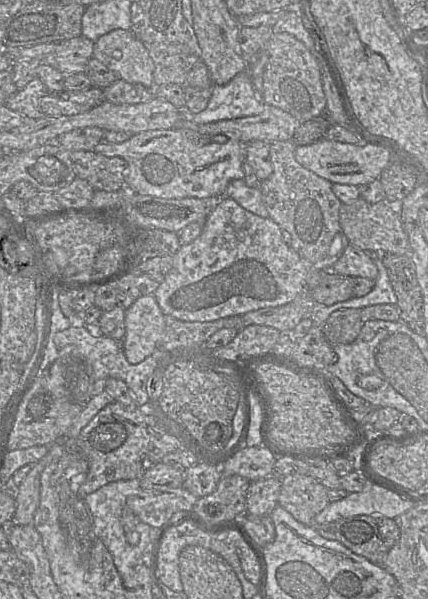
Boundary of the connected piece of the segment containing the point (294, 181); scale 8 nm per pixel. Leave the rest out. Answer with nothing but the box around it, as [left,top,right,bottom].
[259,140,350,271]

